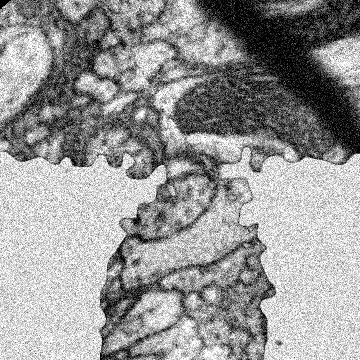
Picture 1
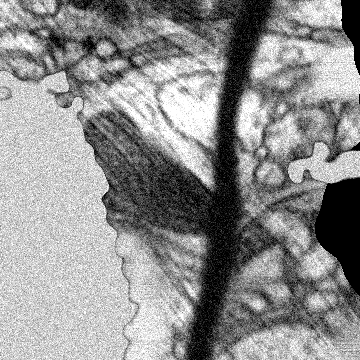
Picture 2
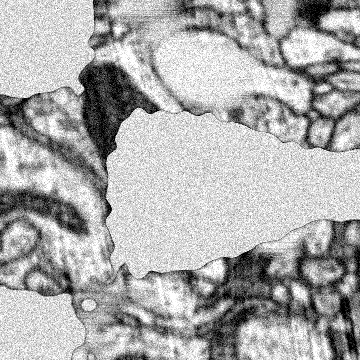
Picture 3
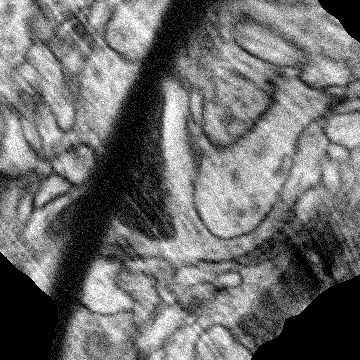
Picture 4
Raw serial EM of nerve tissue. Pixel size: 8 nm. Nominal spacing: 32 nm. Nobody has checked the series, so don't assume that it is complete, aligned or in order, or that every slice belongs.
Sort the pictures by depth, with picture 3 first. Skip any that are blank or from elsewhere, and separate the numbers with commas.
3, 4, 2, 1

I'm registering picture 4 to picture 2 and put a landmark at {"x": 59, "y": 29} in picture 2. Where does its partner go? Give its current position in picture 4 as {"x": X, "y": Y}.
{"x": 209, "y": 312}

